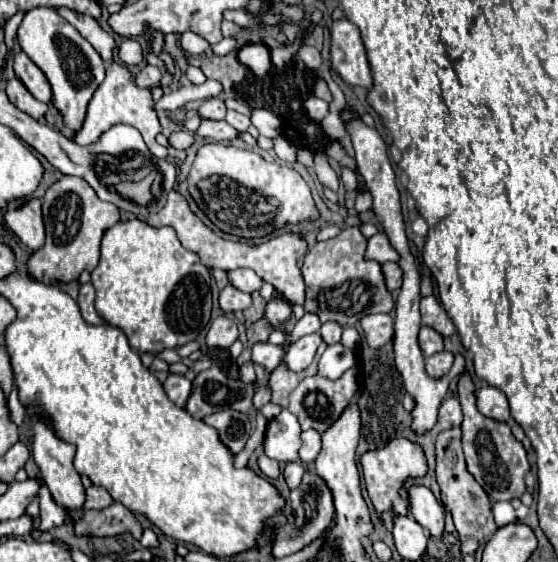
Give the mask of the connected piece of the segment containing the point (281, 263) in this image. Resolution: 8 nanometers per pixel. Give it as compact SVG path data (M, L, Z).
M170 192L168 194L168 202L160 212L154 212L148 218L150 226L172 226L176 230L178 240L182 242L182 246L194 254L200 256L202 264L208 268L220 268L220 270L236 270L236 268L250 268L254 270L264 282L272 284L274 290L286 298L292 304L300 304L304 306L304 296L306 296L306 284L304 284L304 276L302 276L302 258L308 252L308 242L302 238L302 234L298 232L284 232L268 242L262 244L246 244L246 242L234 242L234 240L224 240L220 236L216 236L188 206L186 198L178 192Z

